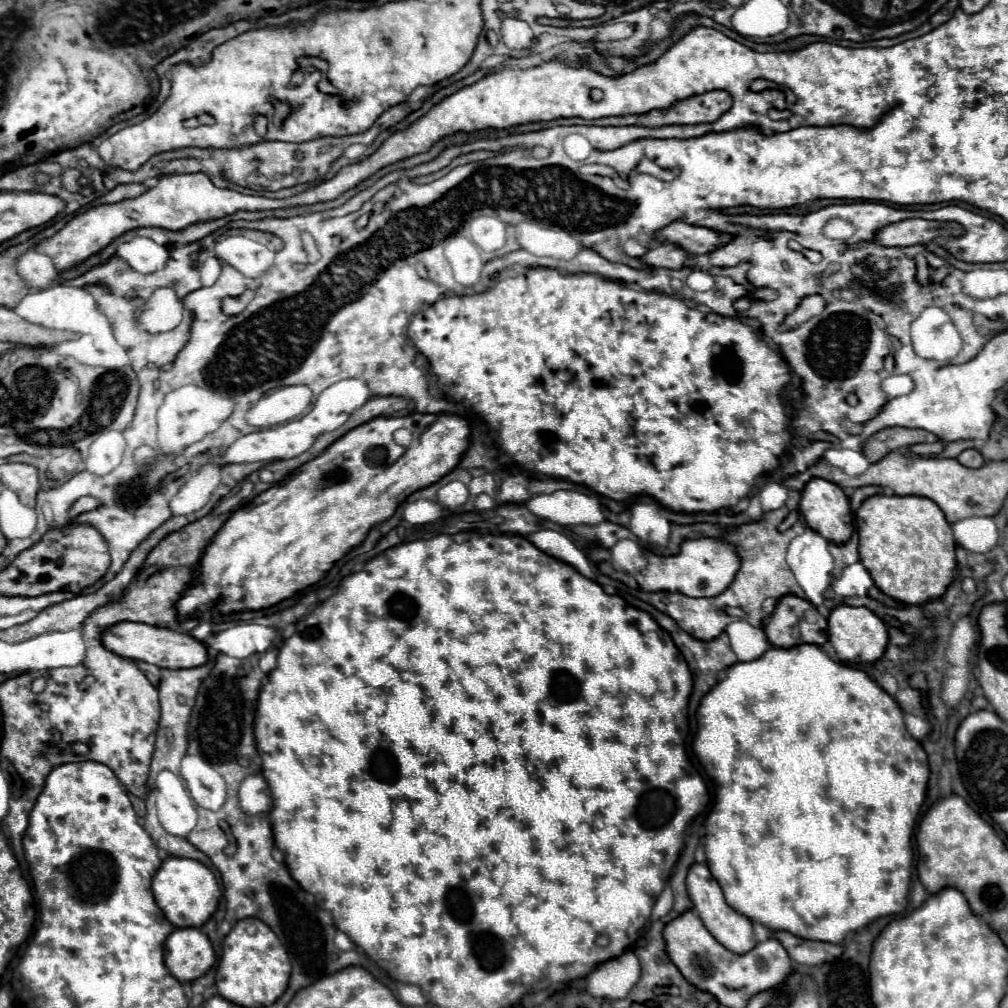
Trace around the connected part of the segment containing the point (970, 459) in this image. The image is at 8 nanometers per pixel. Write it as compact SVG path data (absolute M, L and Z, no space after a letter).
M967 449L967 451L963 451L963 453L957 457L957 461L959 461L961 465L965 465L965 467L981 467L981 465L985 463L983 455L981 455L977 449Z

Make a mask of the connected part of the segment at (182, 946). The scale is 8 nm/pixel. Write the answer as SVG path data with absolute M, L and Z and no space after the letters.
M175 929L165 941L165 965L169 973L181 981L191 983L203 977L215 963L215 951L201 929Z

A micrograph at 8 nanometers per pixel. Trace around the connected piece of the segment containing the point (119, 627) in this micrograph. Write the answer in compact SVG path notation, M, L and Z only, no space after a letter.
M117 623L103 633L103 645L127 659L153 663L161 669L193 669L207 663L207 647L189 633L177 633L171 629L151 627L145 623Z

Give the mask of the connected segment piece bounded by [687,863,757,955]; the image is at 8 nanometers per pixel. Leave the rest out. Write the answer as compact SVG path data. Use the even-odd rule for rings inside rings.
M693 863L691 869L689 869L689 875L687 875L687 893L693 901L693 909L697 911L697 915L701 917L701 921L705 923L705 927L713 933L713 937L723 945L727 947L729 951L737 953L737 955L745 955L747 951L751 951L757 941L755 941L755 935L753 935L753 923L739 915L737 911L733 911L727 903L725 903L725 897L723 897L723 891L719 887L719 883L713 879L707 863Z

